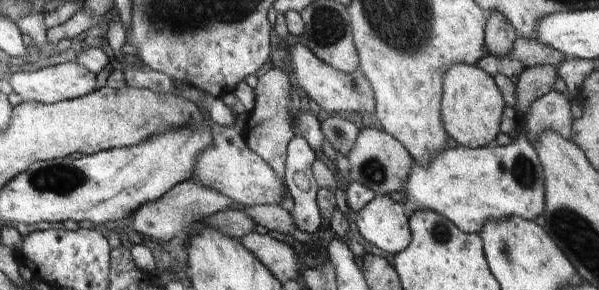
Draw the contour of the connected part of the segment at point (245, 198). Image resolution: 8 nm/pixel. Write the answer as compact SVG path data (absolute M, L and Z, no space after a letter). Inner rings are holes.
M207 120L206 123L211 128L213 144L209 144L209 148L205 148L197 156L195 174L191 176L191 180L197 180L203 188L211 188L211 190L227 196L229 200L233 200L236 207L256 206L257 204L281 204L281 200L285 196L286 186L283 186L283 182L271 170L271 166L261 160L245 144L242 135L245 124L243 124L242 120L236 120L235 126L231 127L220 126L211 120Z

